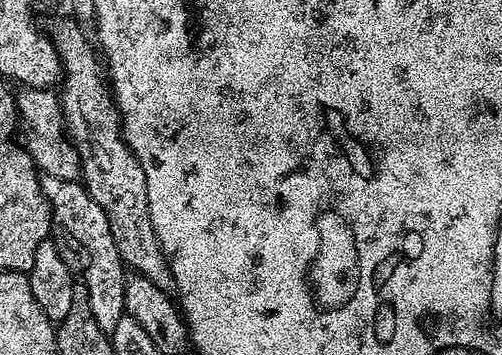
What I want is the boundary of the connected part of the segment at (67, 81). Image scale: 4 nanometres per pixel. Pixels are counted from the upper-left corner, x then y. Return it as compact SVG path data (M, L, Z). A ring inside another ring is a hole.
M64 16L55 18L47 25L47 36L61 57L61 110L65 120L65 132L69 135L69 142L76 147L81 160L79 180L91 195L91 199L99 203L103 215L107 215L111 235L115 235L115 247L126 266L140 276L151 279L155 287L172 290L173 276L159 247L155 227L151 227L147 179L143 175L143 167L139 167L137 157L125 144L121 113L117 110L117 103L103 74L98 54L85 35L86 30L78 25L72 16Z

